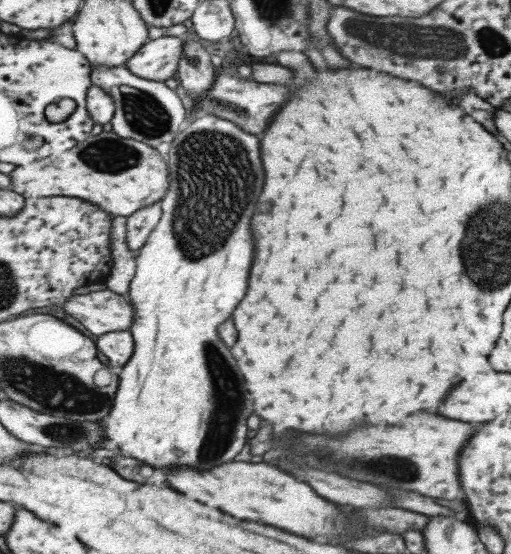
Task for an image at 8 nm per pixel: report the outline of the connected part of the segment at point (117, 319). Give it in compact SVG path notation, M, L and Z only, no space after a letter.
M105 289L82 295L73 293L58 310L70 314L94 336L100 336L129 330L134 316L130 305L127 293L116 294Z

